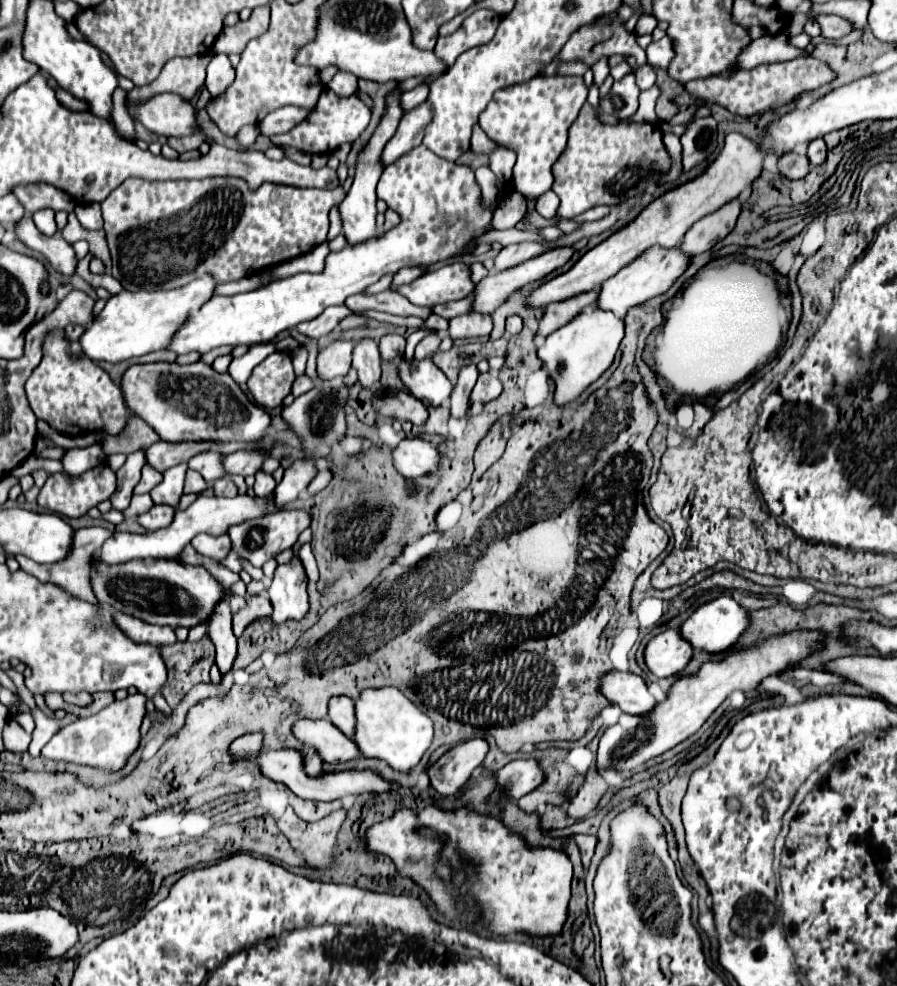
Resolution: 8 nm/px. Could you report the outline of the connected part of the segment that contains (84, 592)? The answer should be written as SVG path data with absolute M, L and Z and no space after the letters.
M80 528L80 530L74 530L74 536L72 536L72 546L70 546L70 552L64 560L60 562L54 562L54 564L36 564L32 560L28 560L26 556L14 556L20 564L20 568L24 572L30 572L32 576L38 576L40 582L52 582L52 584L60 584L64 590L72 592L74 596L81 600L87 601L91 604L98 604L92 588L90 586L90 565L89 563L93 558L99 555L104 544L104 540L110 536L112 532L106 530L106 528Z

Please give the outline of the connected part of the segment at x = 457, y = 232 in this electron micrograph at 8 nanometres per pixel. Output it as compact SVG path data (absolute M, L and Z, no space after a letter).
M424 146L412 148L396 162L388 164L377 184L376 193L378 199L400 214L398 226L376 238L346 244L342 250L330 252L322 272L294 274L260 290L236 296L212 296L200 310L196 310L196 314L188 318L188 324L176 332L176 338L172 338L168 348L176 354L192 350L206 354L208 350L224 344L252 346L272 340L282 330L320 316L324 308L344 304L348 296L364 292L386 274L396 274L406 266L430 266L440 260L472 254L476 250L476 240L494 230L494 210L482 206L482 194L476 184L474 170L470 166L438 158Z

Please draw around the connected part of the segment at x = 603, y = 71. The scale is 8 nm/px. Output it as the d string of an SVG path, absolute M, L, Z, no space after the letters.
M600 58L594 66L592 66L592 72L594 72L594 82L600 86L604 82L604 78L610 74L610 66L608 66L608 58Z

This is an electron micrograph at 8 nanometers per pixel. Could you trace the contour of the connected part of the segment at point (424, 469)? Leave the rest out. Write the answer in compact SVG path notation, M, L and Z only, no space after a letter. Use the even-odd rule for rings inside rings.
M404 438L396 448L392 448L392 462L402 476L418 478L438 468L436 448L420 438Z

